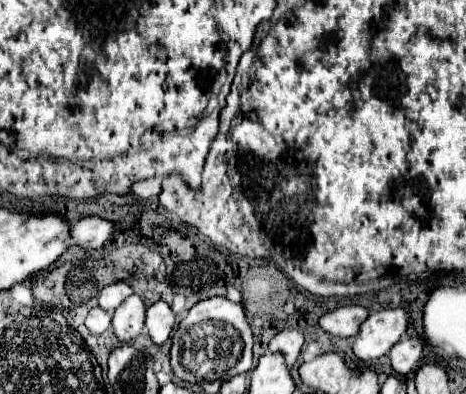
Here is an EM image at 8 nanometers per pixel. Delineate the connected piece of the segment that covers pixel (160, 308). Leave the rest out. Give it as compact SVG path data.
M158 301L154 305L150 305L146 309L146 321L144 321L146 329L148 329L148 335L150 339L156 343L156 345L162 345L172 329L174 329L174 313L170 309L168 303L164 301Z

